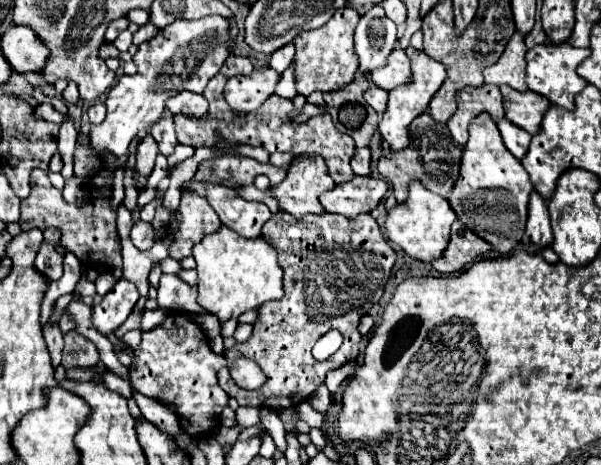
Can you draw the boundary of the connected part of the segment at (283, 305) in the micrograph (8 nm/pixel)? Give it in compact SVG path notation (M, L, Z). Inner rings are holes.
M281 211L263 225L263 239L277 251L279 267L285 273L285 295L283 299L261 307L259 321L253 325L249 341L235 343L223 353L227 363L233 363L237 357L247 357L259 363L267 375L267 383L261 385L263 399L243 401L243 389L235 385L227 367L219 369L217 379L221 389L243 407L283 409L303 403L325 381L329 371L357 359L361 343L361 333L357 331L359 319L381 299L395 263L395 251L369 213L355 219L331 213L295 219ZM331 329L337 329L345 339L341 351L327 361L313 359L313 345Z

